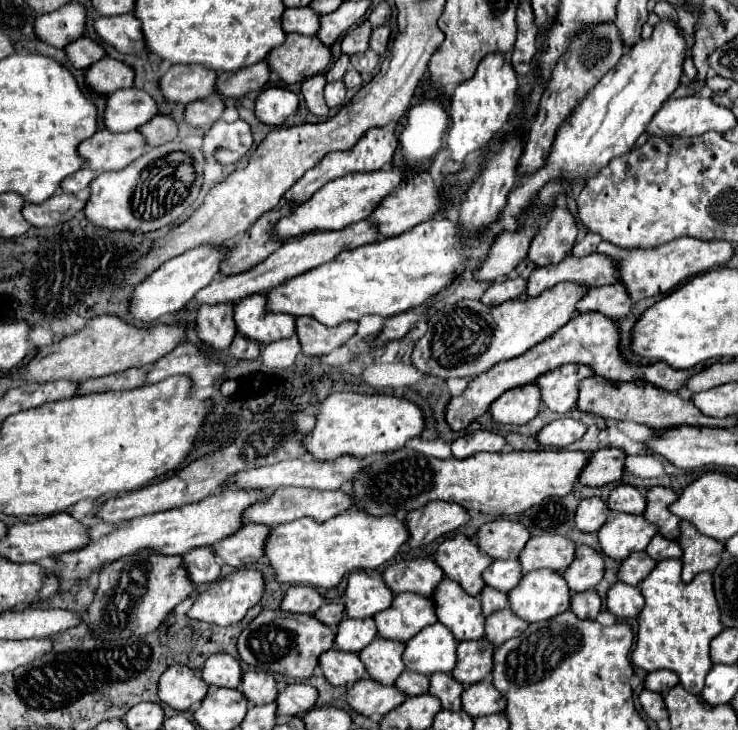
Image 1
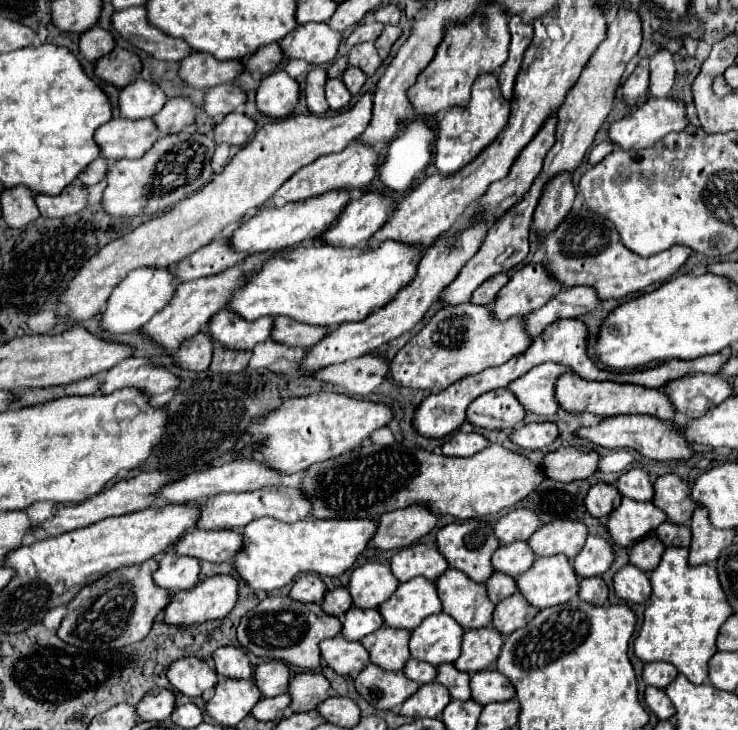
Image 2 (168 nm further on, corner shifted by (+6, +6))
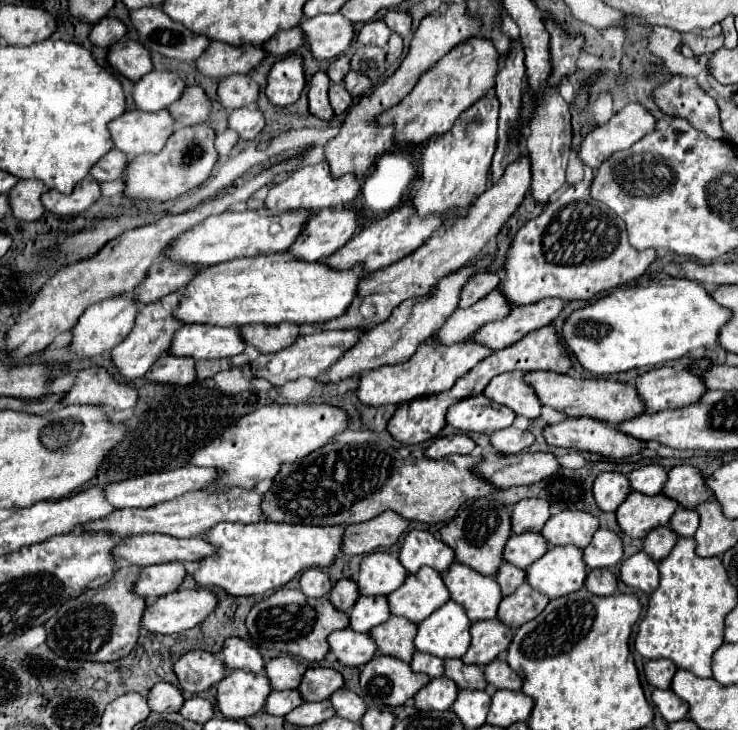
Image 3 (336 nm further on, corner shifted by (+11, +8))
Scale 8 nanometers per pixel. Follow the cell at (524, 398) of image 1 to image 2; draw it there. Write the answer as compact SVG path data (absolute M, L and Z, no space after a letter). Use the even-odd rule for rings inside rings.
M495 389L485 393L469 405L467 421L485 429L513 429L515 423L523 421L525 409L509 389Z

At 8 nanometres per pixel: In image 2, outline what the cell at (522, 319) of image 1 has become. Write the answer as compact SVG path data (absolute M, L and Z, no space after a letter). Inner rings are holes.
M461 303L461 305L445 305L439 311L435 311L425 327L411 337L405 347L395 355L391 361L391 377L401 383L403 387L413 387L413 389L429 389L429 391L443 391L447 385L459 381L461 377L475 375L487 367L493 365L503 365L515 355L521 355L529 345L533 337L525 329L525 317L509 317L507 321L499 321L493 311L487 305L473 305L473 303Z

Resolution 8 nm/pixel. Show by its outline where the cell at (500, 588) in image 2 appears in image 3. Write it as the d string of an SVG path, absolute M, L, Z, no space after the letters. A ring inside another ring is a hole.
M502 563L500 571L496 573L496 581L502 587L502 595L512 595L526 581L526 571L510 563Z

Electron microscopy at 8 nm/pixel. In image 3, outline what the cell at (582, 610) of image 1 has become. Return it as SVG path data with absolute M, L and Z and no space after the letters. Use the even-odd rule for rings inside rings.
M592 569L586 579L586 589L594 595L612 595L618 587L618 577L610 569Z

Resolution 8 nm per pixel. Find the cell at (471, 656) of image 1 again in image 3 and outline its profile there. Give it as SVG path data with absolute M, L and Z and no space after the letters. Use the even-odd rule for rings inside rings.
M500 619L476 621L472 623L472 645L462 657L462 661L484 667L502 653L506 653L508 645L512 643L512 637L512 629Z

